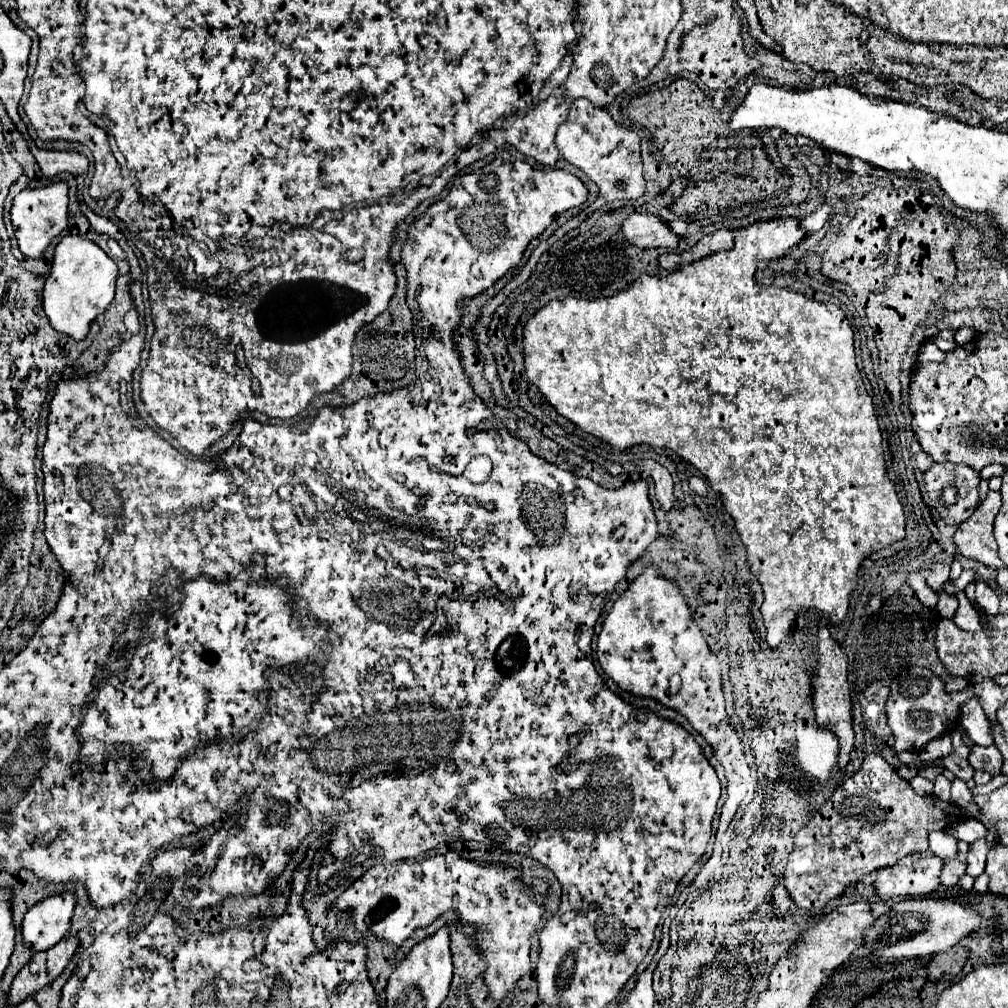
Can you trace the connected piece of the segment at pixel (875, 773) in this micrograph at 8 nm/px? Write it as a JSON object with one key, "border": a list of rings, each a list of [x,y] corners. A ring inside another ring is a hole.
{"border":[[[870,753],[862,767],[848,777],[832,797],[816,811],[816,815],[800,827],[794,837],[794,849],[788,857],[784,869],[784,887],[790,893],[792,901],[802,909],[824,907],[830,899],[836,899],[844,893],[850,883],[860,881],[864,875],[878,871],[882,867],[894,865],[906,855],[920,853],[928,849],[928,835],[932,831],[942,831],[952,827],[956,821],[964,818],[960,807],[950,801],[942,801],[936,795],[918,795],[906,779],[902,779],[894,767],[890,767],[880,753]]]}

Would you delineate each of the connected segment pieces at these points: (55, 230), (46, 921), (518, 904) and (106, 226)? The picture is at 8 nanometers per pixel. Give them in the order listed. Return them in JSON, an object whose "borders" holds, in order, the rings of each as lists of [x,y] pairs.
{"borders":[[[[64,181],[40,189],[24,189],[12,205],[12,223],[16,227],[18,247],[26,257],[42,257],[50,241],[68,227],[68,185]]],[[[70,891],[44,897],[24,917],[22,937],[34,951],[44,951],[56,945],[70,929],[76,895]]],[[[458,853],[426,857],[420,861],[396,861],[370,867],[330,907],[328,929],[336,927],[342,913],[352,919],[355,931],[372,929],[380,939],[402,945],[414,929],[428,927],[446,911],[456,911],[460,923],[476,927],[482,957],[488,963],[486,985],[494,999],[506,997],[516,981],[530,971],[530,935],[544,915],[536,893],[520,881],[516,869],[482,867],[460,859]]],[[[82,209],[82,213],[90,219],[92,229],[94,229],[96,233],[108,235],[108,237],[112,237],[112,239],[116,239],[116,241],[120,241],[120,239],[122,239],[122,233],[118,231],[118,227],[116,227],[110,219],[100,217],[100,215],[96,215],[96,213],[94,213],[94,211],[90,211],[90,209]]]]}

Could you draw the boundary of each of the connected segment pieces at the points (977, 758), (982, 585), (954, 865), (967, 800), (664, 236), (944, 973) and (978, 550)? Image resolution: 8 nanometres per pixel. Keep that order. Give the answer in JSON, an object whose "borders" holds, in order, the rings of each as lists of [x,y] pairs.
{"borders":[[[[972,745],[970,755],[968,755],[968,763],[974,769],[982,769],[990,775],[1000,775],[1000,767],[1002,767],[1002,755],[998,751],[996,745],[990,747],[980,747],[980,745]]],[[[976,581],[976,603],[984,609],[986,615],[1000,615],[1000,599],[996,595],[996,591],[986,583],[986,581]]],[[[958,859],[946,861],[944,867],[942,867],[942,873],[940,873],[940,883],[942,883],[942,887],[954,887],[964,873],[966,873],[966,871],[964,871],[964,863],[960,863]]],[[[954,779],[952,781],[952,801],[956,805],[962,807],[962,811],[968,815],[968,817],[978,817],[978,807],[972,799],[972,793],[970,789],[966,787],[966,783],[962,779]]],[[[632,213],[624,221],[622,231],[630,243],[644,249],[650,249],[650,247],[676,249],[680,243],[680,237],[670,231],[666,221],[648,213]]],[[[954,945],[946,953],[938,953],[928,963],[928,981],[950,981],[954,979],[968,959],[968,949]]],[[[988,491],[986,497],[980,501],[978,509],[972,517],[958,525],[954,533],[954,543],[958,545],[960,553],[968,559],[980,561],[988,567],[1004,567],[1000,557],[996,555],[996,541],[992,535],[992,523],[1000,509],[1000,493]]]]}

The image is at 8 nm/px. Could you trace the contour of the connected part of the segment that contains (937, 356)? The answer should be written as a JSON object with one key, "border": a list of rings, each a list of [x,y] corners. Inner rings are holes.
{"border":[[[926,341],[920,347],[918,363],[930,363],[930,361],[940,361],[940,359],[944,359],[944,351],[940,351],[932,341]]]}

